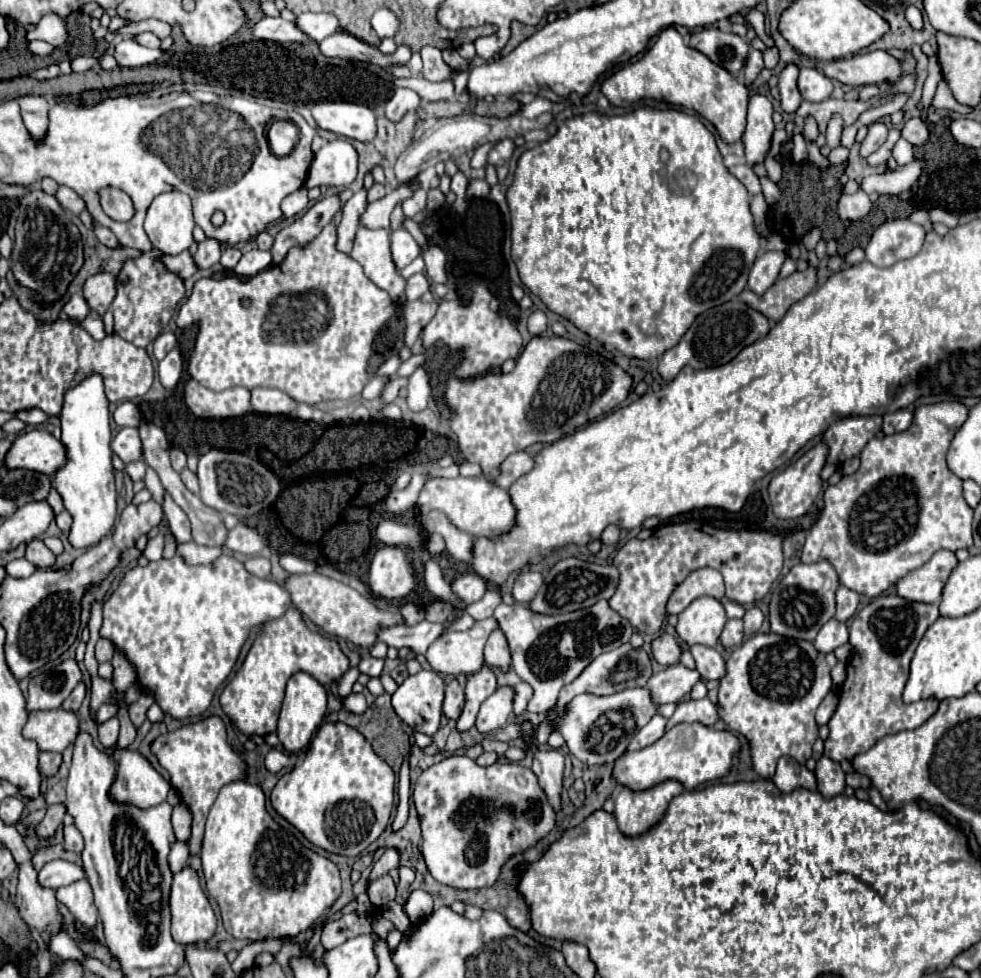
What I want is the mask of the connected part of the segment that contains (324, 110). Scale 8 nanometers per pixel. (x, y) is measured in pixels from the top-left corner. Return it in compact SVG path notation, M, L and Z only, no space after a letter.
M324 101L312 107L318 127L356 141L372 141L376 137L376 115L370 107L350 101Z

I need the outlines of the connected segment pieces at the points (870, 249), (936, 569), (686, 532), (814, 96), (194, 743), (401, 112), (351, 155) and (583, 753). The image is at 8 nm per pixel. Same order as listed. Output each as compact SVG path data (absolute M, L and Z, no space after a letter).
M894 219L880 225L868 247L864 249L866 261L878 267L890 267L896 261L908 259L922 249L924 229L910 219Z
M938 551L932 555L928 563L920 569L908 573L904 579L896 581L896 595L908 601L920 603L938 603L940 591L950 575L950 571L958 565L958 559L952 551Z
M688 521L674 523L674 525L662 525L654 529L652 537L646 541L630 539L614 557L614 567L620 571L620 585L616 595L610 599L610 607L626 617L634 629L646 635L656 635L664 623L666 617L666 601L674 587L682 583L690 571L700 567L712 567L722 571L722 577L726 581L726 597L730 601L736 601L740 605L754 605L756 601L764 599L764 595L770 591L772 583L778 579L782 571L782 537L776 533L766 533L759 530L733 530L721 529L700 521Z
M802 67L800 77L798 77L798 89L806 101L818 103L818 101L824 101L830 97L834 83L822 71L818 71L814 67Z
M212 715L192 725L182 725L176 731L160 735L152 741L150 751L156 755L158 763L168 771L170 785L178 791L180 801L192 813L192 835L186 841L190 847L190 855L198 855L204 837L206 815L220 791L226 783L242 781L246 777L246 763L232 751L226 741L226 727L220 717Z
M396 89L394 95L386 101L384 105L384 115L390 121L400 121L406 113L416 111L420 105L420 97L418 93L414 93L412 89Z
M346 139L328 141L320 151L314 153L306 187L348 187L358 173L356 149Z
M636 687L612 695L578 695L576 699L572 699L572 703L566 703L564 709L558 713L550 709L546 713L546 723L562 733L570 753L582 763L604 765L624 755L630 739L640 727L644 727L652 719L654 713L656 705L652 703L650 693L644 687Z

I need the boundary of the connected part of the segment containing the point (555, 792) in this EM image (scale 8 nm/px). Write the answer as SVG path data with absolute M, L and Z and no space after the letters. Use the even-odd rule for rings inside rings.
M526 723L524 727L524 741L528 743L528 751L532 753L532 771L538 777L540 787L546 793L548 803L554 807L554 811L562 809L562 781L564 781L564 757L560 751L536 751L536 745L530 743L532 725Z

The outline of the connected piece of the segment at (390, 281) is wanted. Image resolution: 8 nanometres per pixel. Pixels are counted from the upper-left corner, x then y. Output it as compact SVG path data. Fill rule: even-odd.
M360 227L350 255L364 267L364 273L372 283L388 291L392 301L404 301L406 279L398 273L392 261L390 233L386 229Z

